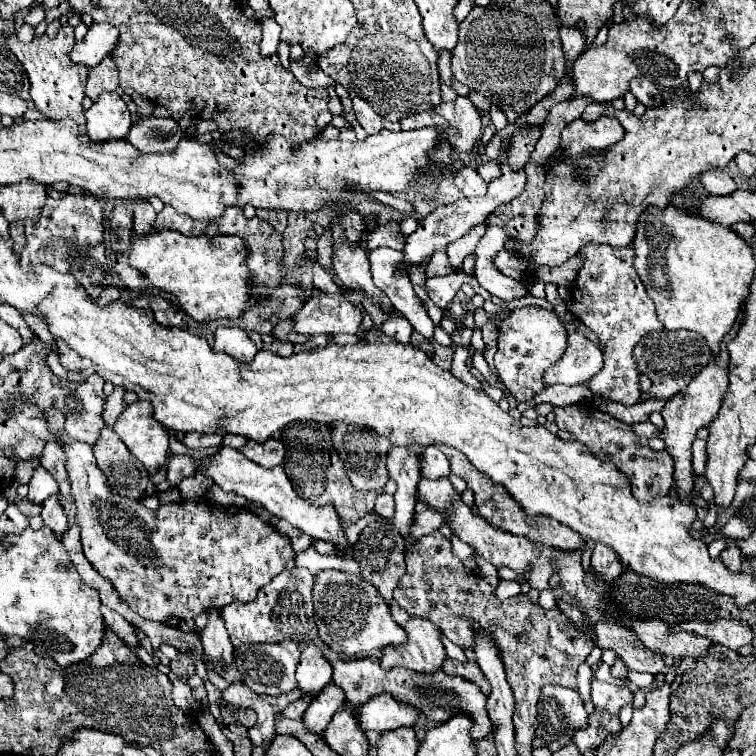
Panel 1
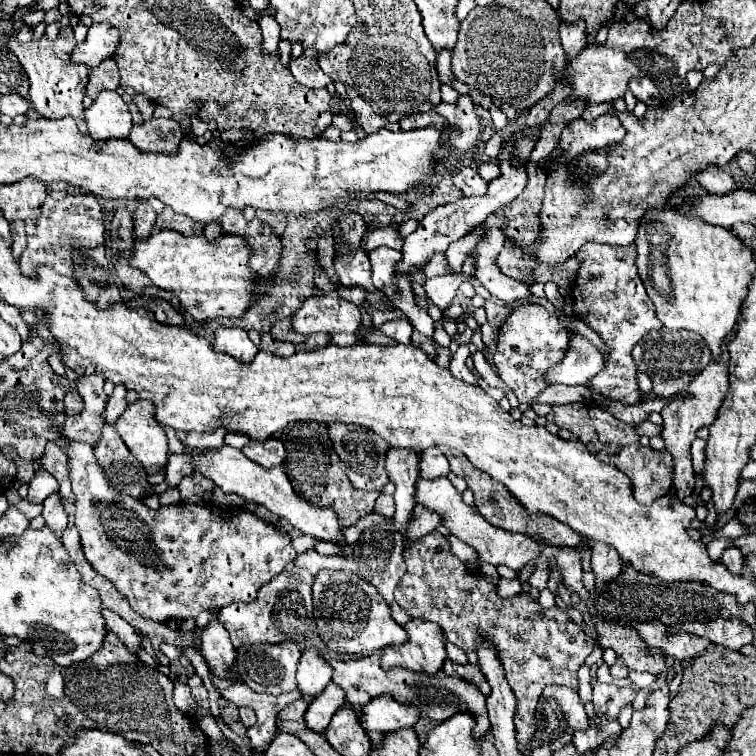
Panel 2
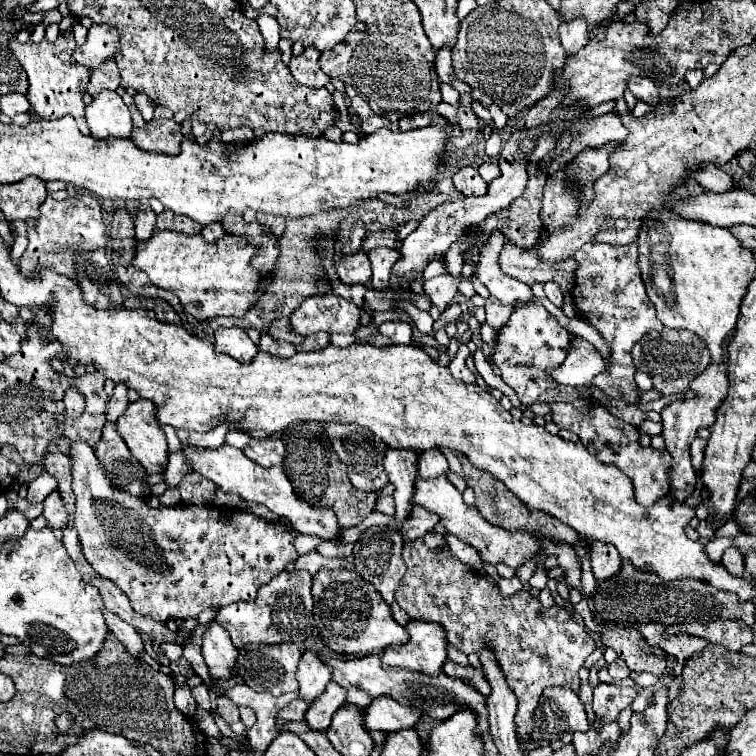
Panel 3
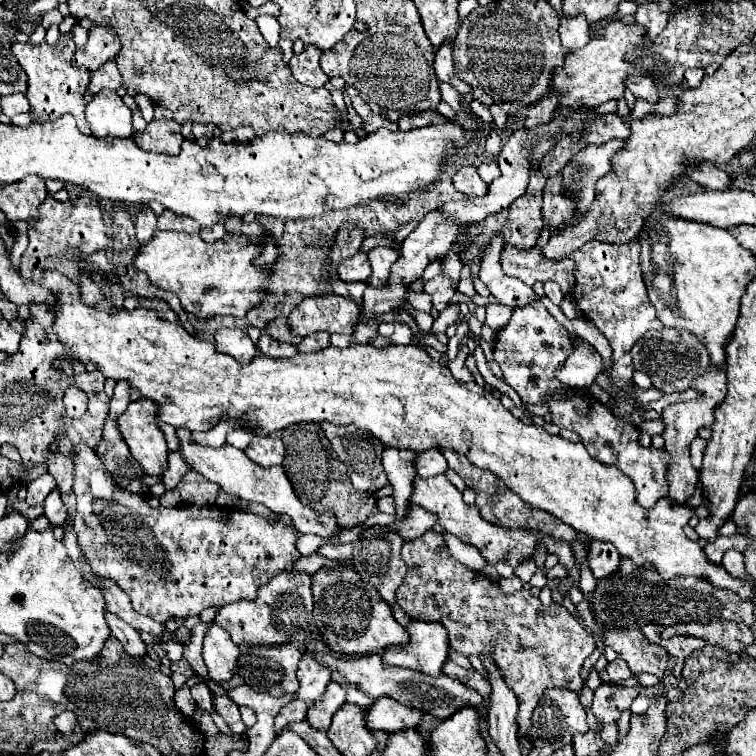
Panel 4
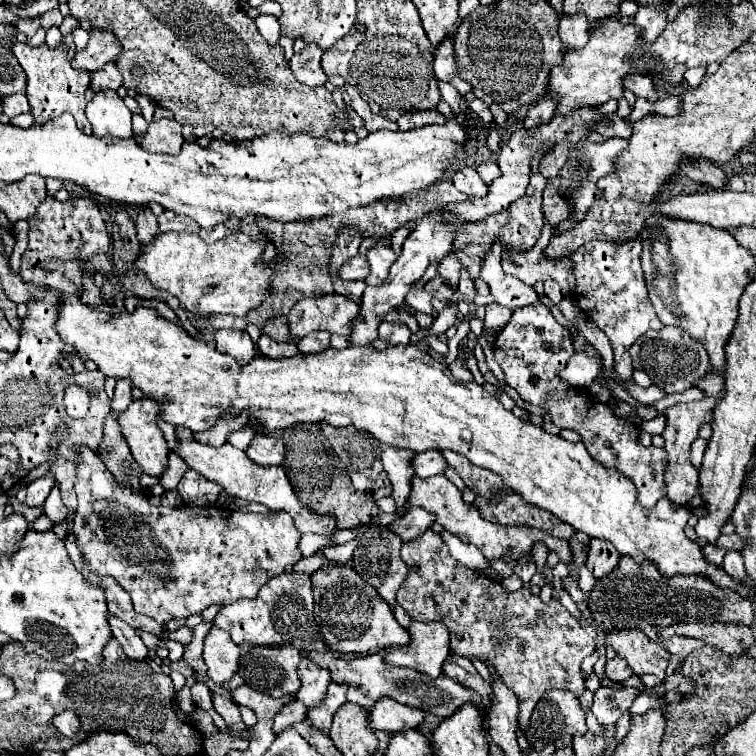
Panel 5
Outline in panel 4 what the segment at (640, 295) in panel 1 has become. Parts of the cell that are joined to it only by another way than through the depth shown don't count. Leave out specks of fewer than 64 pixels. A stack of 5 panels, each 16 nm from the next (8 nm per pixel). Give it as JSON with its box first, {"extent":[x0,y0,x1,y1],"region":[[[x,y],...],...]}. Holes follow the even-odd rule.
{"extent":[572,242,664,400],"region":[[[588,242],[584,248],[572,254],[576,262],[576,284],[572,290],[572,298],[580,312],[608,338],[612,348],[612,366],[608,372],[596,376],[594,384],[598,384],[604,392],[618,398],[618,390],[626,392],[630,400],[634,400],[632,386],[634,386],[634,364],[630,358],[630,348],[642,338],[648,330],[662,330],[664,324],[656,318],[656,310],[646,294],[646,286],[642,280],[640,264],[640,246],[638,242],[630,242],[624,246],[612,246],[604,242]]]}

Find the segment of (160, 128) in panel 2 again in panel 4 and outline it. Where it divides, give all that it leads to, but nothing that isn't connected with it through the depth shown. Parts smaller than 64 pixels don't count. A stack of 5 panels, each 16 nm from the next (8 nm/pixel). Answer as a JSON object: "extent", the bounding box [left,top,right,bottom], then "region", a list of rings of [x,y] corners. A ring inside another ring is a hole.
{"extent":[132,120,184,154],"region":[[[152,120],[148,122],[146,130],[134,132],[132,140],[148,152],[164,152],[164,154],[176,154],[180,152],[180,144],[184,142],[184,136],[180,132],[180,124],[174,120]]]}

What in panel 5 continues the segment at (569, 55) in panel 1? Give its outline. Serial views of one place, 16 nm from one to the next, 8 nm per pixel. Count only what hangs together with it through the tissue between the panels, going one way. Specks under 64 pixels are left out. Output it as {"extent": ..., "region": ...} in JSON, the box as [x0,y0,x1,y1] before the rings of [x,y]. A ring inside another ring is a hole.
{"extent":[560,14,588,48],"region":[[[584,14],[574,16],[562,16],[560,18],[560,38],[564,48],[582,48],[588,44],[588,20]]]}

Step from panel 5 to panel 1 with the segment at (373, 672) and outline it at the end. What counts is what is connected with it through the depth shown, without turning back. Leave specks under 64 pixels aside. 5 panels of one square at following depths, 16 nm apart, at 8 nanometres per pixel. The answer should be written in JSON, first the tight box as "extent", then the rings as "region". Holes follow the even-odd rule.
{"extent":[332,656,494,742],"region":[[[374,656],[360,658],[360,660],[348,660],[348,662],[332,660],[332,668],[334,668],[334,684],[340,686],[346,692],[346,700],[354,706],[364,704],[368,698],[372,698],[376,694],[388,692],[396,700],[418,708],[428,720],[438,722],[438,724],[450,720],[456,714],[466,714],[474,722],[470,736],[476,742],[488,738],[494,730],[494,726],[488,718],[488,710],[486,710],[486,696],[480,692],[480,688],[476,688],[476,684],[472,684],[466,678],[450,676],[442,670],[414,672],[414,670],[408,670],[408,668],[390,668],[386,672],[386,670],[380,668],[380,660],[374,658]]]}

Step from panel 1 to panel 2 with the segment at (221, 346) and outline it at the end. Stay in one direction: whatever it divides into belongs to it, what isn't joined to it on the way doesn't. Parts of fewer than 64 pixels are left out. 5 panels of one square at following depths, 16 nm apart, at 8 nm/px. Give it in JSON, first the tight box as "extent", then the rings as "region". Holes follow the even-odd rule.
{"extent":[214,326,258,362],"region":[[[220,326],[214,332],[214,350],[230,354],[232,358],[236,358],[240,362],[250,362],[258,352],[256,344],[248,338],[246,330],[224,328],[224,326]]]}

